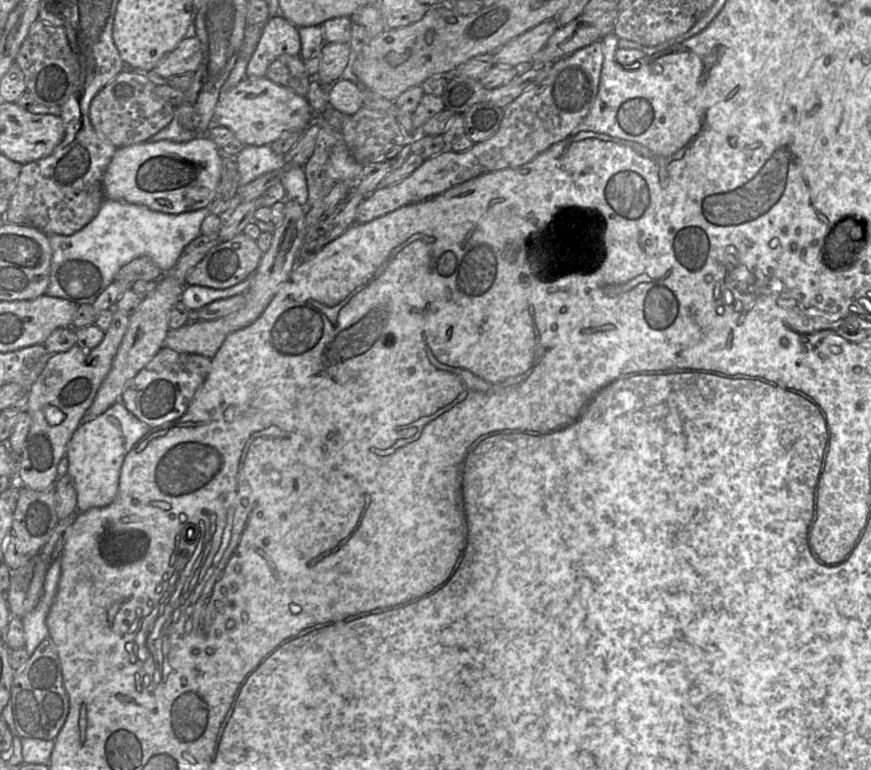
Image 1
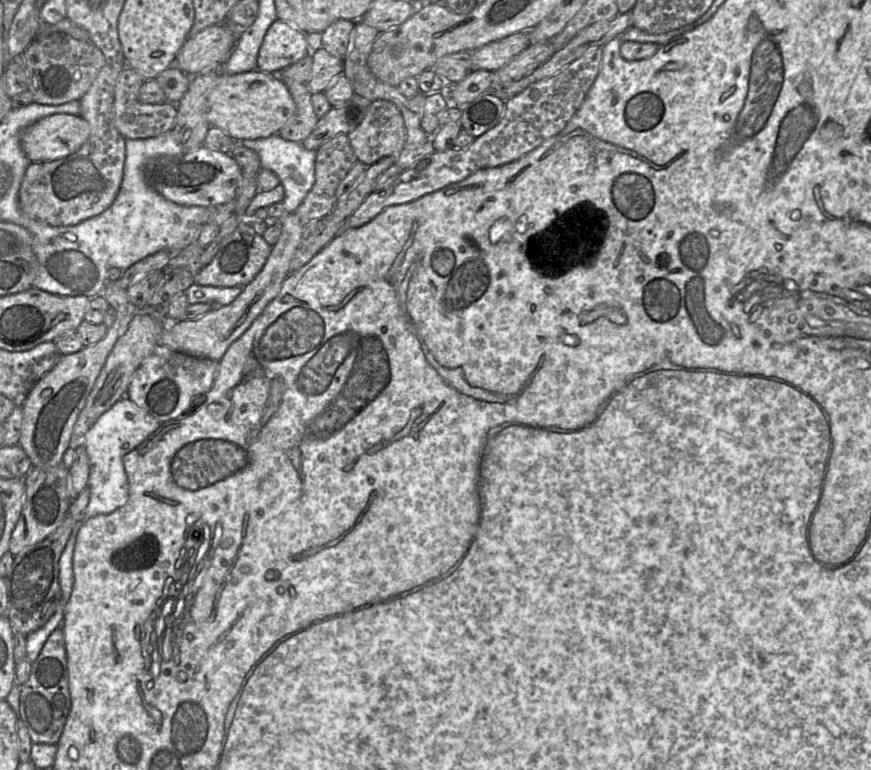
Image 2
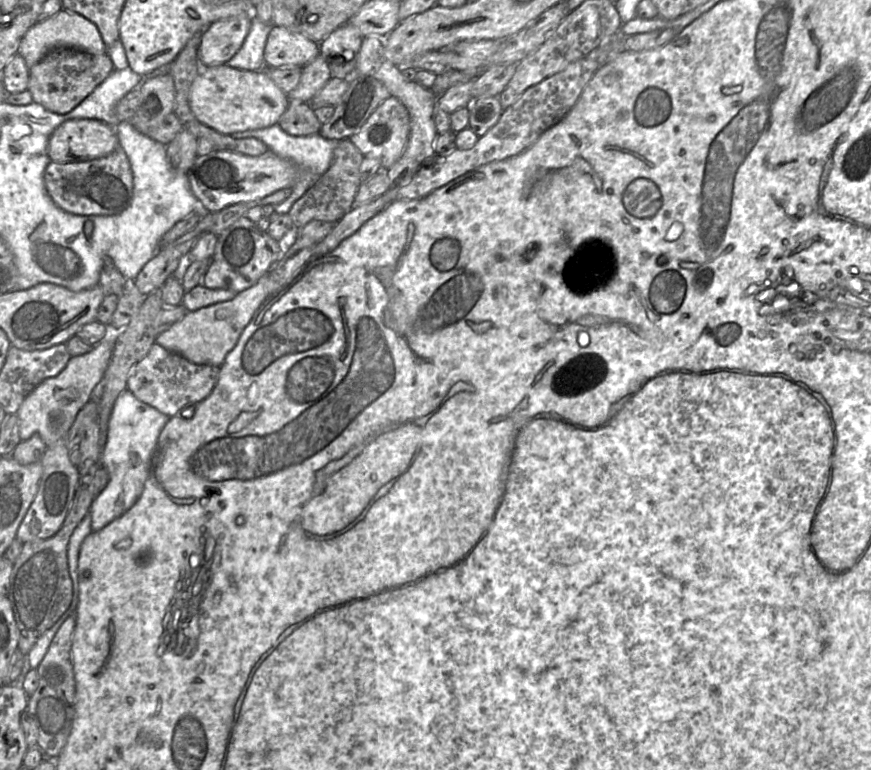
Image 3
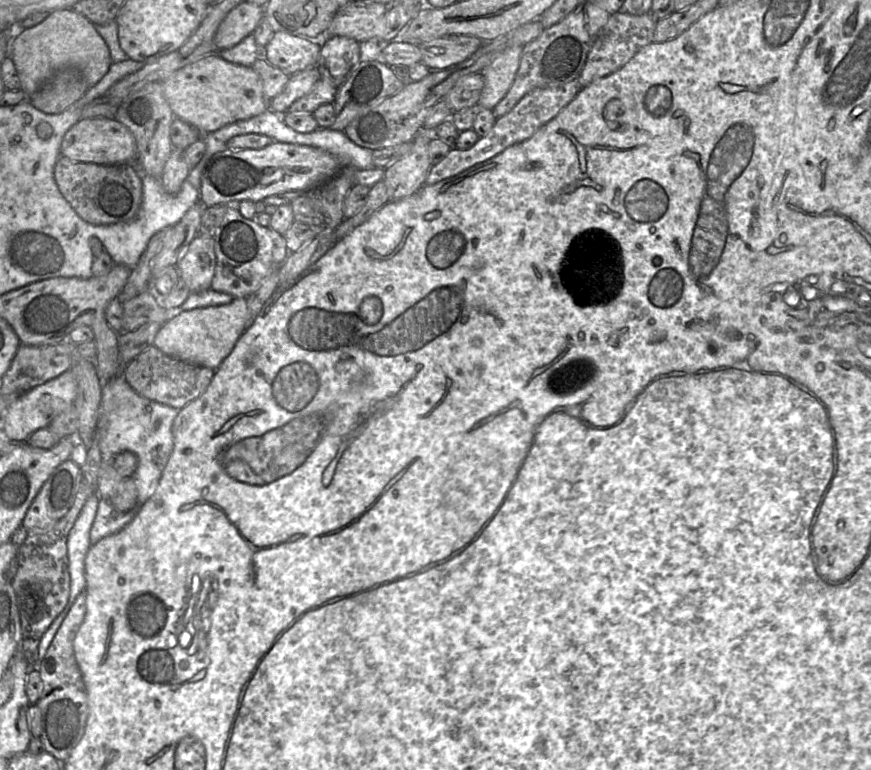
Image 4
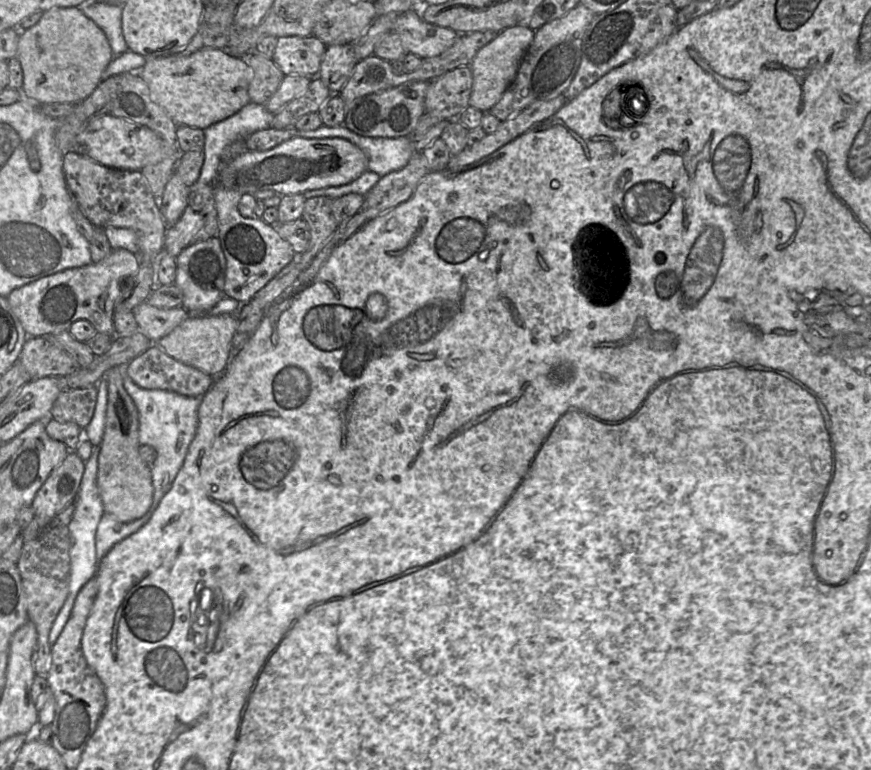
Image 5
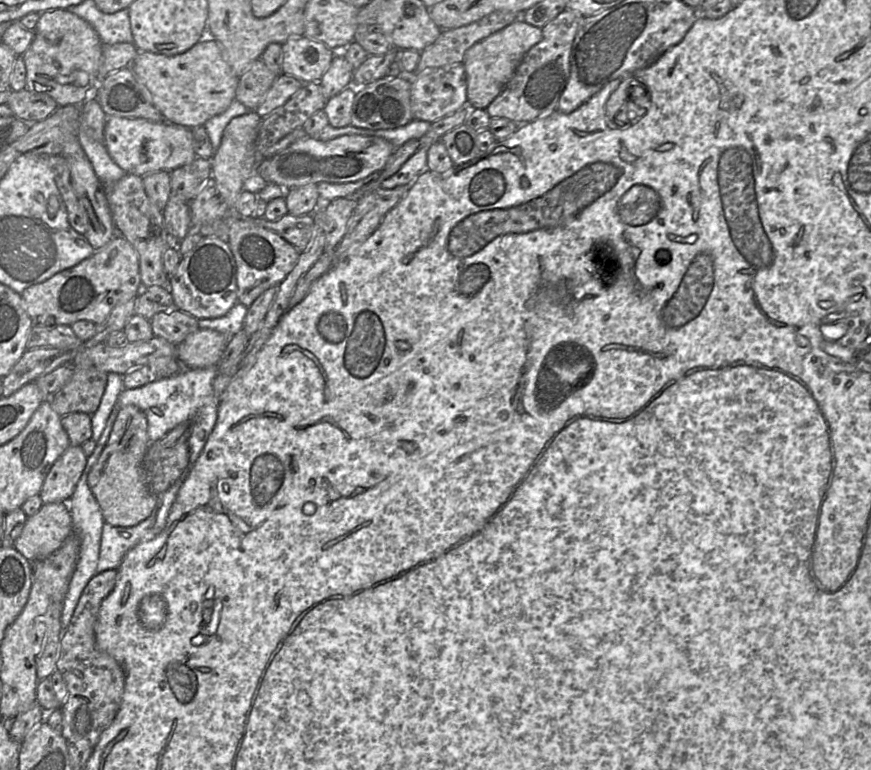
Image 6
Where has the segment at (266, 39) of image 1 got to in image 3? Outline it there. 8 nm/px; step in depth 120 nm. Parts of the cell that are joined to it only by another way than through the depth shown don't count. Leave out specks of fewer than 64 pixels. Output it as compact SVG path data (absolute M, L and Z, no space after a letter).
M272 25L264 49L265 66L304 67L318 55L319 43L301 33Z

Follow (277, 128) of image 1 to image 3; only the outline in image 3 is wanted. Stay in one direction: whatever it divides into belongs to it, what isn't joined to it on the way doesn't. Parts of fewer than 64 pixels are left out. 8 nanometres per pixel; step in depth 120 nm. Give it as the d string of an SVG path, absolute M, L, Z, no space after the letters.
M227 66L202 67L189 93L195 117L215 131L231 135L236 132L270 127L279 122L290 100L264 70L248 71Z

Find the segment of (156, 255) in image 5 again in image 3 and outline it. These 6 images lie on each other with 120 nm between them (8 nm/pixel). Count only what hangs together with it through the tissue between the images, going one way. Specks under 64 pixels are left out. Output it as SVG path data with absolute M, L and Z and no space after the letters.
M118 145L110 154L82 162L50 162L44 172L46 190L54 203L75 215L117 215L133 198L133 172L124 149Z

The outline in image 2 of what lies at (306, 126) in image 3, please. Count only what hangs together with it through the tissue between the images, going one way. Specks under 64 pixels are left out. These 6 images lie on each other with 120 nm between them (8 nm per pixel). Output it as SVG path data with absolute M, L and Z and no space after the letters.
M293 79L283 80L295 104L295 112L277 134L287 141L302 143L314 130L319 118L316 116L311 95L305 83Z

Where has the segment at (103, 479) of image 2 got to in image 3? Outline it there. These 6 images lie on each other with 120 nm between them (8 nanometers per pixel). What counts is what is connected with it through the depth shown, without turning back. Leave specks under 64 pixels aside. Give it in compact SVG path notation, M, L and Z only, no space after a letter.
M128 389L117 397L109 419L100 466L109 475L107 486L94 498L89 514L92 531L99 531L126 513L141 496L149 476L159 435L171 417L140 401Z

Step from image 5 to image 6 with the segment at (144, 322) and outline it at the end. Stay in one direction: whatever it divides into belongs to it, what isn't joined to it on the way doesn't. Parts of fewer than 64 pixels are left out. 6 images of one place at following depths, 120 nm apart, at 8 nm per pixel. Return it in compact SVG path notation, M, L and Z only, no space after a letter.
M174 307L170 311L155 314L150 319L150 323L154 336L162 337L173 344L179 344L189 334L199 329L198 320Z

